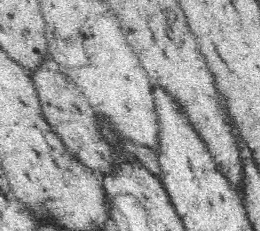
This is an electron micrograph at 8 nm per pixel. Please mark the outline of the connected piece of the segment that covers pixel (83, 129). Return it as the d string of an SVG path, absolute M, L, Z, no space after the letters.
M48 59L32 75L32 81L34 81L34 87L38 89L44 117L48 119L52 129L60 135L60 139L64 141L64 145L70 151L70 155L78 157L84 165L88 165L92 169L98 169L102 173L114 171L114 149L110 147L110 142L106 143L106 138L102 137L102 132L96 121L96 115L92 111L92 106L88 103L88 99L64 75L60 65L56 61Z

